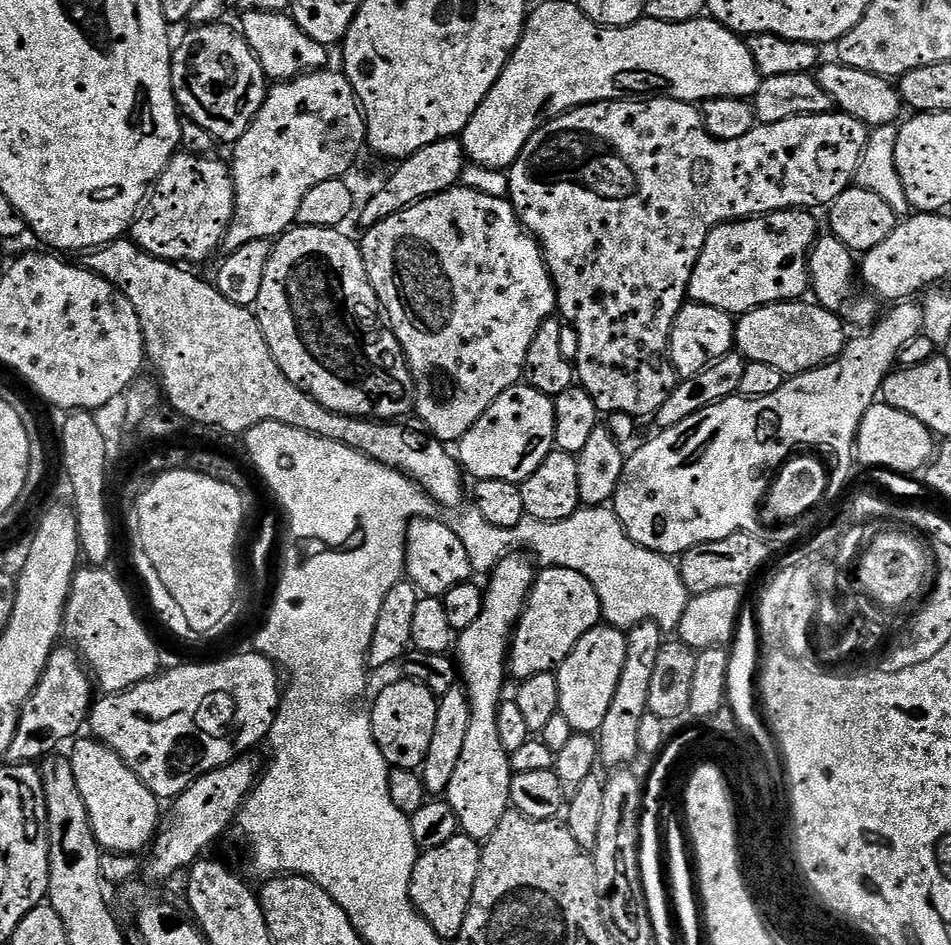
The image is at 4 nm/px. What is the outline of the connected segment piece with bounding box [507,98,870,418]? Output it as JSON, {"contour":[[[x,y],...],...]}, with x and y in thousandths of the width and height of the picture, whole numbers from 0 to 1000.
{"contour":[[[661,104],[617,110],[604,115],[603,119],[592,119],[564,139],[557,146],[557,150],[549,154],[549,163],[545,163],[537,178],[533,179],[536,193],[534,211],[538,213],[538,220],[547,236],[564,251],[564,255],[568,258],[568,266],[572,269],[576,289],[579,290],[580,301],[585,305],[585,325],[588,333],[608,353],[608,375],[604,388],[609,410],[615,411],[620,421],[625,421],[631,437],[649,436],[670,442],[676,440],[686,442],[696,430],[696,425],[700,425],[700,421],[705,421],[705,417],[710,413],[713,399],[702,374],[707,346],[713,337],[715,326],[723,317],[726,290],[748,246],[756,237],[787,233],[790,229],[809,229],[811,224],[859,222],[858,220],[865,221],[868,218],[874,218],[887,202],[897,198],[904,168],[913,152],[914,139],[913,132],[902,125],[876,116],[869,121],[826,125],[822,129],[813,131],[796,130],[795,135],[789,138],[789,142],[784,142],[784,146],[752,148],[742,138],[733,111],[723,110],[720,106],[701,104]]]}

